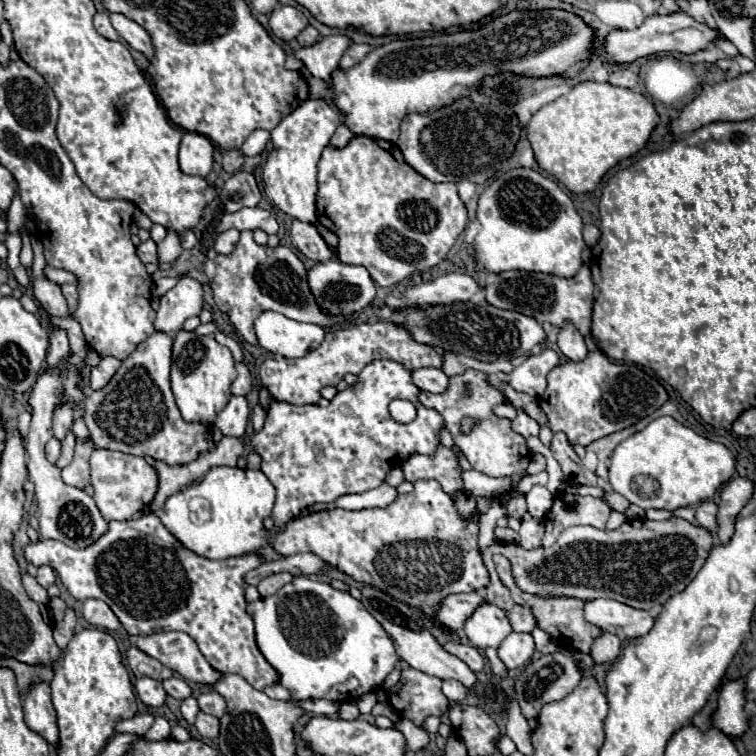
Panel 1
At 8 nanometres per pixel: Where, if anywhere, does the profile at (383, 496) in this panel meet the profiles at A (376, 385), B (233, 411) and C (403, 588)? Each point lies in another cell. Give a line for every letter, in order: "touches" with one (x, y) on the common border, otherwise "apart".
A: touches (345, 494)
B: apart
C: touches (352, 510)

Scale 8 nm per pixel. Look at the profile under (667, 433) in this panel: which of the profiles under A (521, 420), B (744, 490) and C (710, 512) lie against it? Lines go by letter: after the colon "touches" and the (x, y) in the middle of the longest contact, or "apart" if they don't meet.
A: apart
B: touches (725, 484)
C: touches (704, 500)

